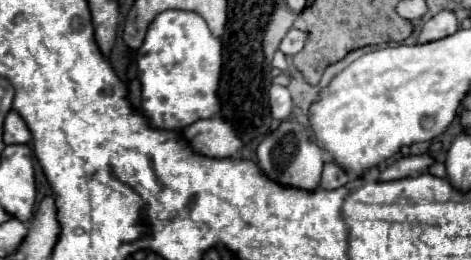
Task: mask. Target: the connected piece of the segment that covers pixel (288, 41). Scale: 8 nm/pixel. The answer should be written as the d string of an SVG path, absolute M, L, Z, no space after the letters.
M290 28L288 34L280 42L280 50L286 56L294 56L294 54L298 54L306 46L306 42L308 42L308 34L306 32L302 32L298 28Z

